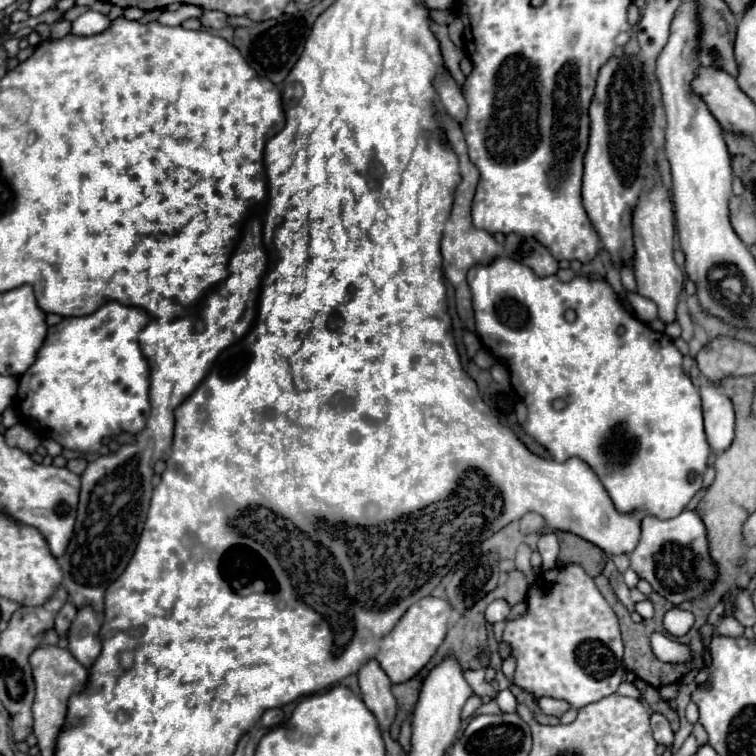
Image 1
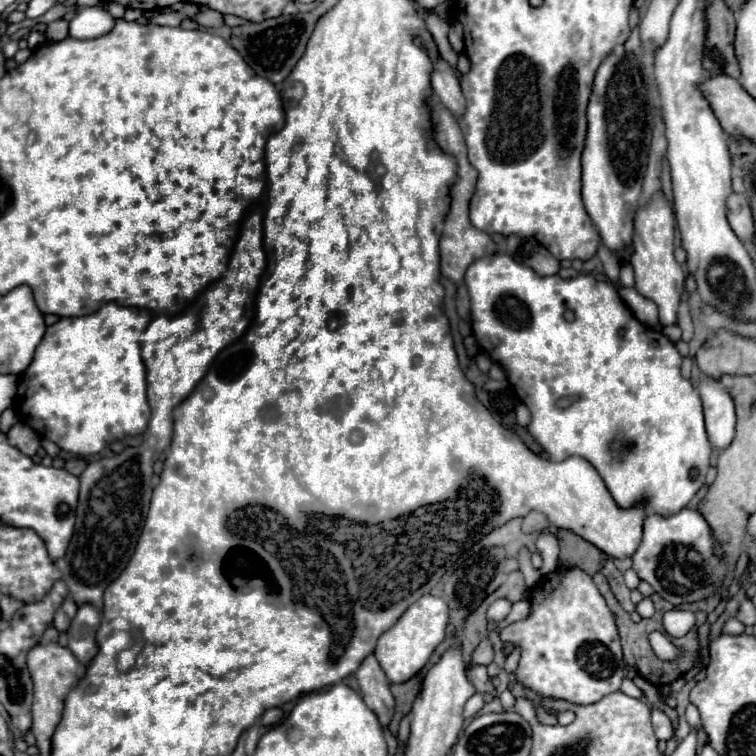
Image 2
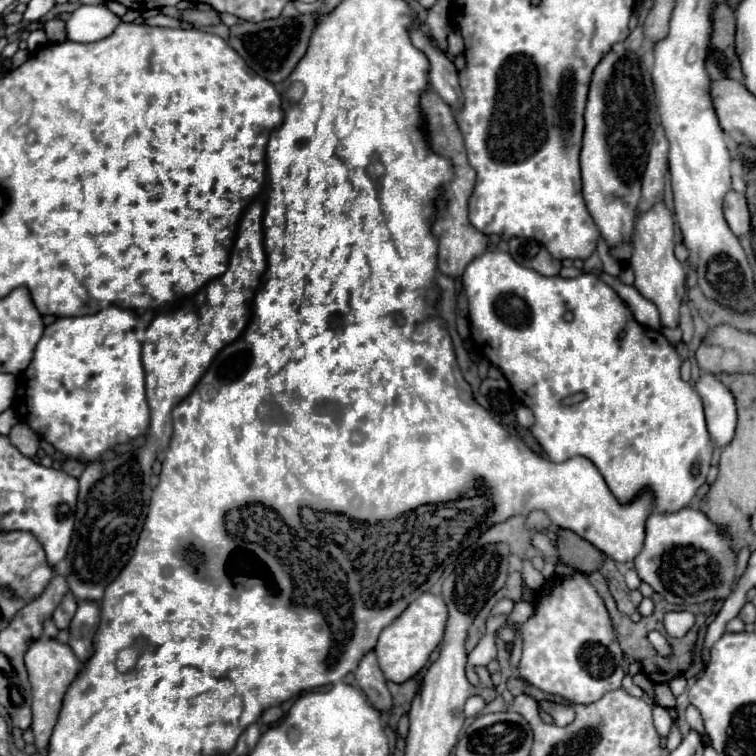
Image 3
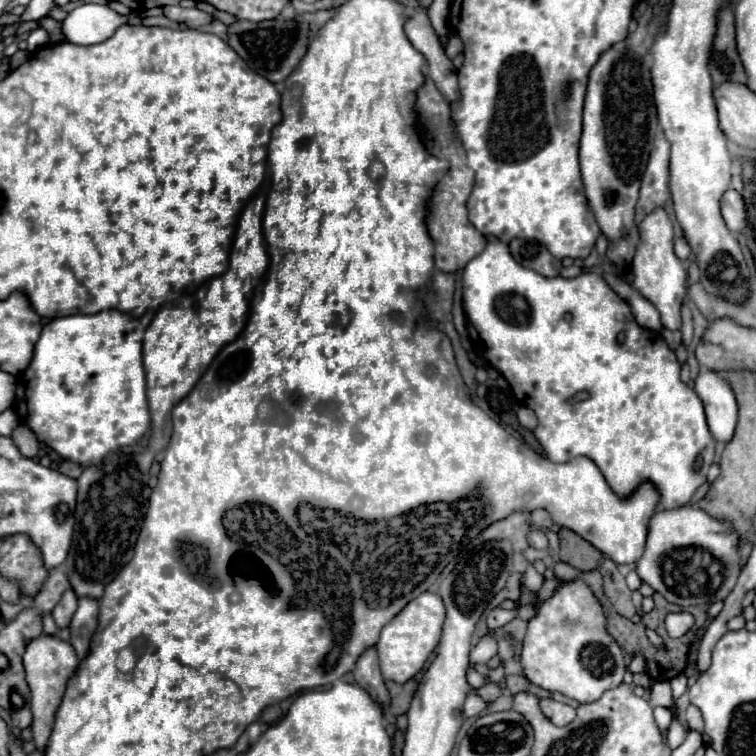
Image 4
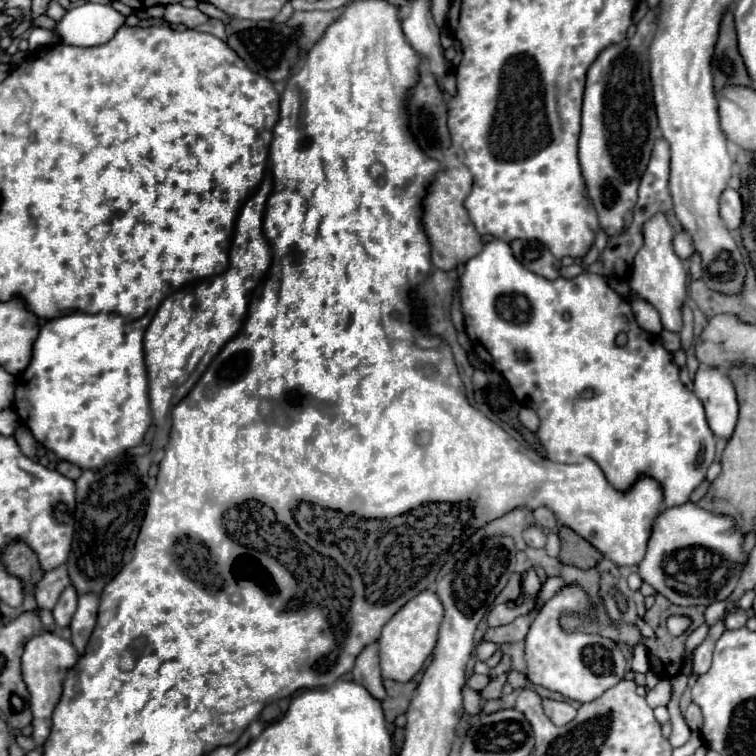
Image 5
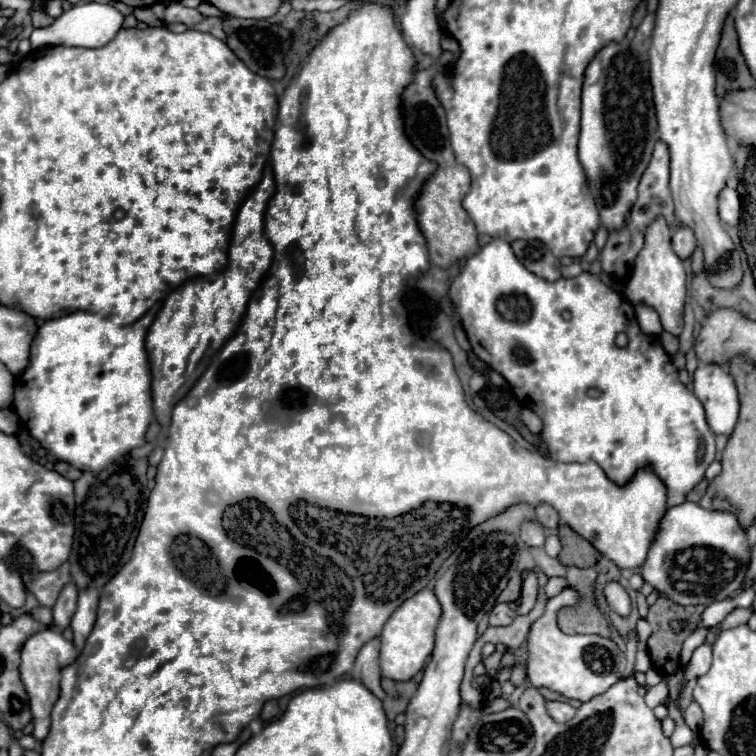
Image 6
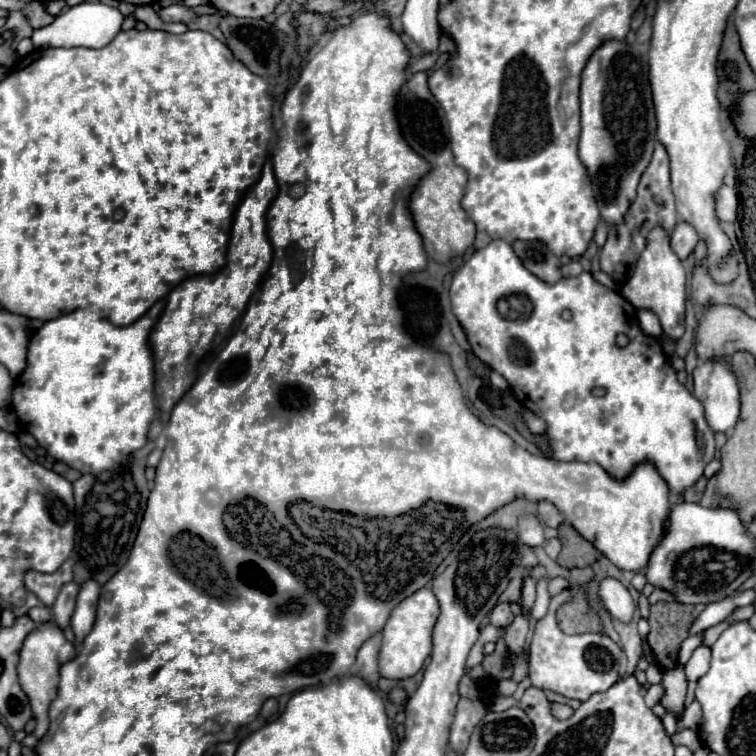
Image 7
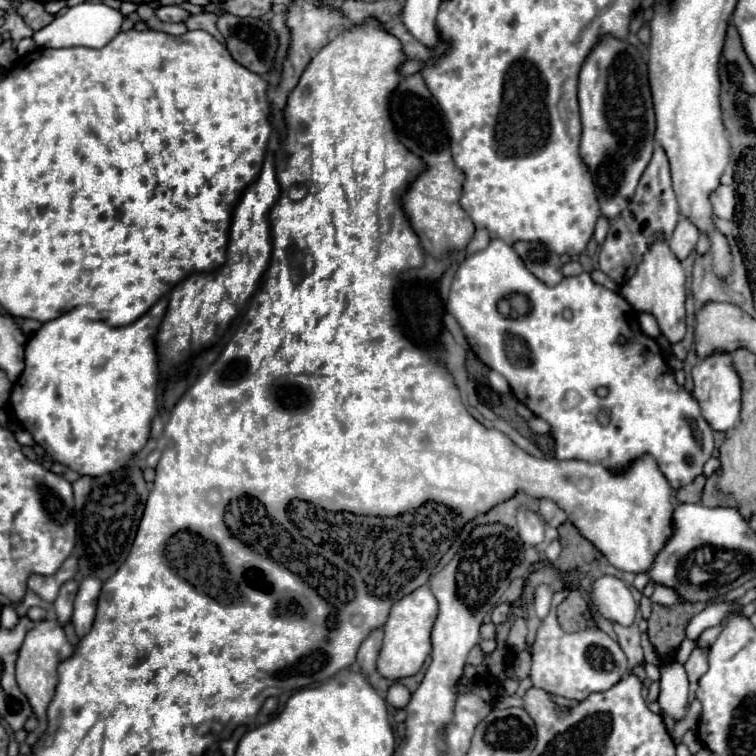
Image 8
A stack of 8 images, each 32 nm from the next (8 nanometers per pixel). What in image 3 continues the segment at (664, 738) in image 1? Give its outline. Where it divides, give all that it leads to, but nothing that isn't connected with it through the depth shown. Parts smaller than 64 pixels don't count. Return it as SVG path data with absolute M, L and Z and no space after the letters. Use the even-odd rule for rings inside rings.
M654 706L654 726L656 726L656 730L658 730L658 734L660 734L662 738L668 736L670 726L672 726L672 718L670 718L670 714L668 714L666 708Z

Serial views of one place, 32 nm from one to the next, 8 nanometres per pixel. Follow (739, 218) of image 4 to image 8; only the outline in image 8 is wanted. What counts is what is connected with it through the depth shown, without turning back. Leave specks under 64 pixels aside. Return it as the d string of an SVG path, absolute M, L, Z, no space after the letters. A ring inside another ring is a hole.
M718 186L710 194L710 204L716 216L730 220L734 216L734 190L730 186Z

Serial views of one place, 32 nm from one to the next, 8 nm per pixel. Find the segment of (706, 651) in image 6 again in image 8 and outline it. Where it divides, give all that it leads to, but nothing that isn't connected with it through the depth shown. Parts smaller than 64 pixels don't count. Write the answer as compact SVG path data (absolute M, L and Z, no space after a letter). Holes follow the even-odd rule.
M704 648L692 650L692 654L690 654L690 658L688 658L688 662L686 662L684 666L686 666L686 672L688 672L690 682L692 682L692 684L698 682L698 678L700 678L700 676L706 672L706 668L708 668L708 650L704 650Z

